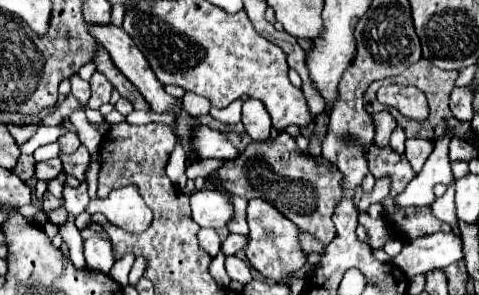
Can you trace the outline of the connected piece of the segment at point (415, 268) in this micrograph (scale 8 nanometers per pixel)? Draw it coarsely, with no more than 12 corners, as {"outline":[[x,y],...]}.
{"outline":[[452,232],[404,242],[392,264],[412,278],[462,260]]}

